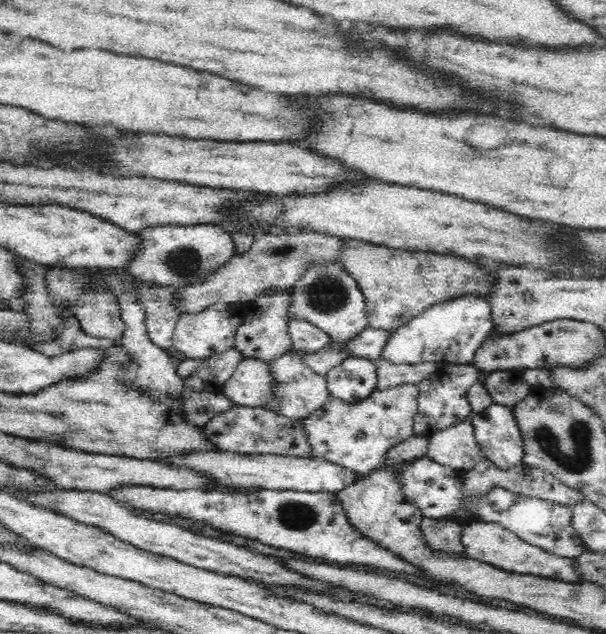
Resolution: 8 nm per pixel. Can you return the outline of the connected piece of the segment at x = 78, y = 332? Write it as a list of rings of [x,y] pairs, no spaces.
[[[72,315],[61,325],[61,337],[56,342],[46,342],[45,345],[34,346],[34,350],[46,355],[57,356],[82,347],[112,348],[117,341],[97,338],[88,335],[82,328],[80,320]]]

